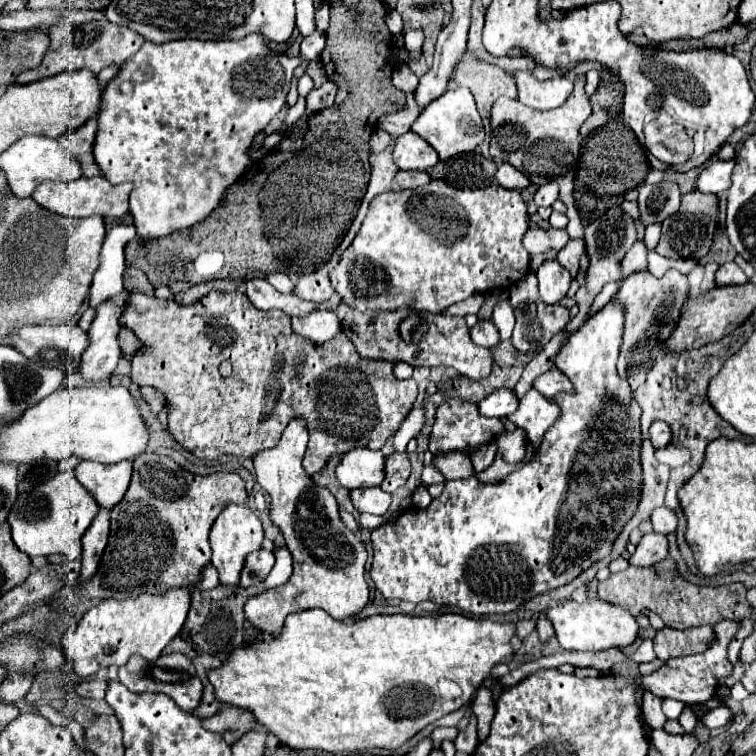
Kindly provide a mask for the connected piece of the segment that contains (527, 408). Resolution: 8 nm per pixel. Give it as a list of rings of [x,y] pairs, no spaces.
[[[530,389],[520,399],[518,409],[512,415],[508,415],[512,423],[516,423],[520,429],[528,433],[532,441],[533,456],[536,455],[535,450],[542,443],[542,437],[558,421],[558,417],[560,417],[560,407],[534,389]]]

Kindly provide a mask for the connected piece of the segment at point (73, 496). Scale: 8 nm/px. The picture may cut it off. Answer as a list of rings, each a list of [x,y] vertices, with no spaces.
[[[60,471],[54,479],[34,487],[28,493],[20,493],[8,515],[8,523],[12,527],[12,539],[16,547],[28,557],[60,553],[66,559],[78,559],[82,553],[80,539],[98,515],[98,511],[100,505],[78,483],[76,475]]]

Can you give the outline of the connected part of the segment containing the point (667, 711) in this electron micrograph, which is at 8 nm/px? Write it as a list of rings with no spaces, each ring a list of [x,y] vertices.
[[[664,699],[662,709],[664,709],[664,715],[668,719],[678,719],[680,713],[682,713],[682,709],[684,709],[684,703],[682,701],[676,701],[676,699]]]

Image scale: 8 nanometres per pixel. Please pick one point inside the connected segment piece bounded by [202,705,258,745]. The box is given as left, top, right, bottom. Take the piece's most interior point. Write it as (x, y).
(230, 723)

